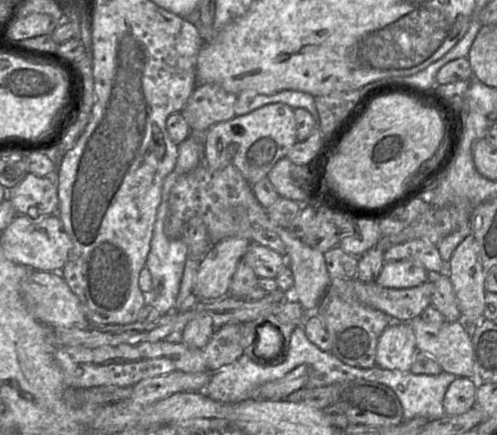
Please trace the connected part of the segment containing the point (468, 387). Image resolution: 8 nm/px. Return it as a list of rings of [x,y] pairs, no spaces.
[[[456,378],[448,387],[443,408],[446,415],[457,416],[468,412],[476,404],[477,379]]]

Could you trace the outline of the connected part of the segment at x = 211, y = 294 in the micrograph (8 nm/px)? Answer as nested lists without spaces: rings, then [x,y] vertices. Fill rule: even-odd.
[[[229,237],[211,246],[201,260],[193,286],[193,299],[218,300],[228,295],[232,277],[251,242]]]

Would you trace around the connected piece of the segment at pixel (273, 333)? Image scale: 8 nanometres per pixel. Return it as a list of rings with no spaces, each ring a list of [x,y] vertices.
[[[270,322],[259,324],[253,334],[252,353],[265,361],[281,359],[284,354],[284,338],[280,330]]]

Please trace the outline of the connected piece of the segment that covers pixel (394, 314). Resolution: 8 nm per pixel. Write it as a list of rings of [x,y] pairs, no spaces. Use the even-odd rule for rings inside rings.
[[[356,277],[353,289],[357,299],[370,308],[387,314],[392,322],[411,322],[431,305],[434,282],[407,289],[384,288],[377,283],[364,283]]]

